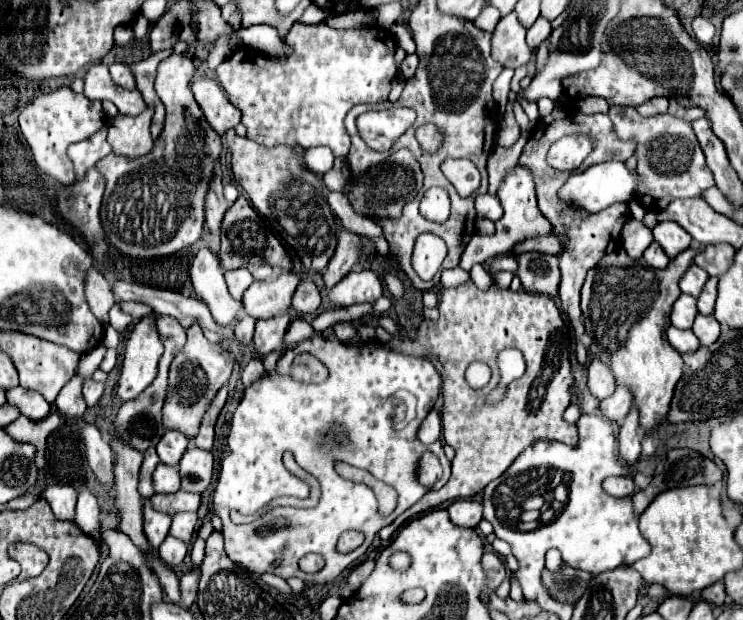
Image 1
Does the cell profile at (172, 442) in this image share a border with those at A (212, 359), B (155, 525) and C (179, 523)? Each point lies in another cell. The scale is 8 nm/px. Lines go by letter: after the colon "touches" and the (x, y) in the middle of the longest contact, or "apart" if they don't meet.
A: touches (180, 432)
B: apart
C: apart

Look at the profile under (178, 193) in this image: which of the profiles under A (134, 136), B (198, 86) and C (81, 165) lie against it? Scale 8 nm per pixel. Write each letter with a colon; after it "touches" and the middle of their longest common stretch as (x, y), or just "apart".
A: touches (135, 158)
B: touches (201, 109)
C: touches (103, 157)

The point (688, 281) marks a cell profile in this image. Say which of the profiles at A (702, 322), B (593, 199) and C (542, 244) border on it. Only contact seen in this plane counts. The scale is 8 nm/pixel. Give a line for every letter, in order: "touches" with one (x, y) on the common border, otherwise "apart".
A: apart
B: apart
C: apart

